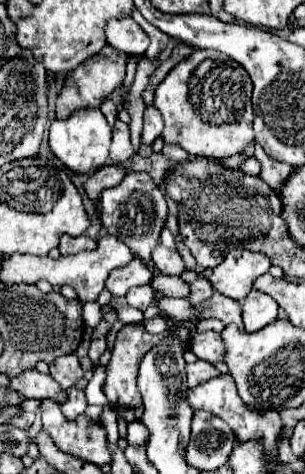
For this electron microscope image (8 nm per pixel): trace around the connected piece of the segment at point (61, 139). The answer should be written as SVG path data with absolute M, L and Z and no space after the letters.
M80 108L68 120L54 120L50 124L50 148L56 158L66 164L70 170L80 174L92 174L100 166L104 166L110 158L110 142L112 128L108 126L100 108Z

